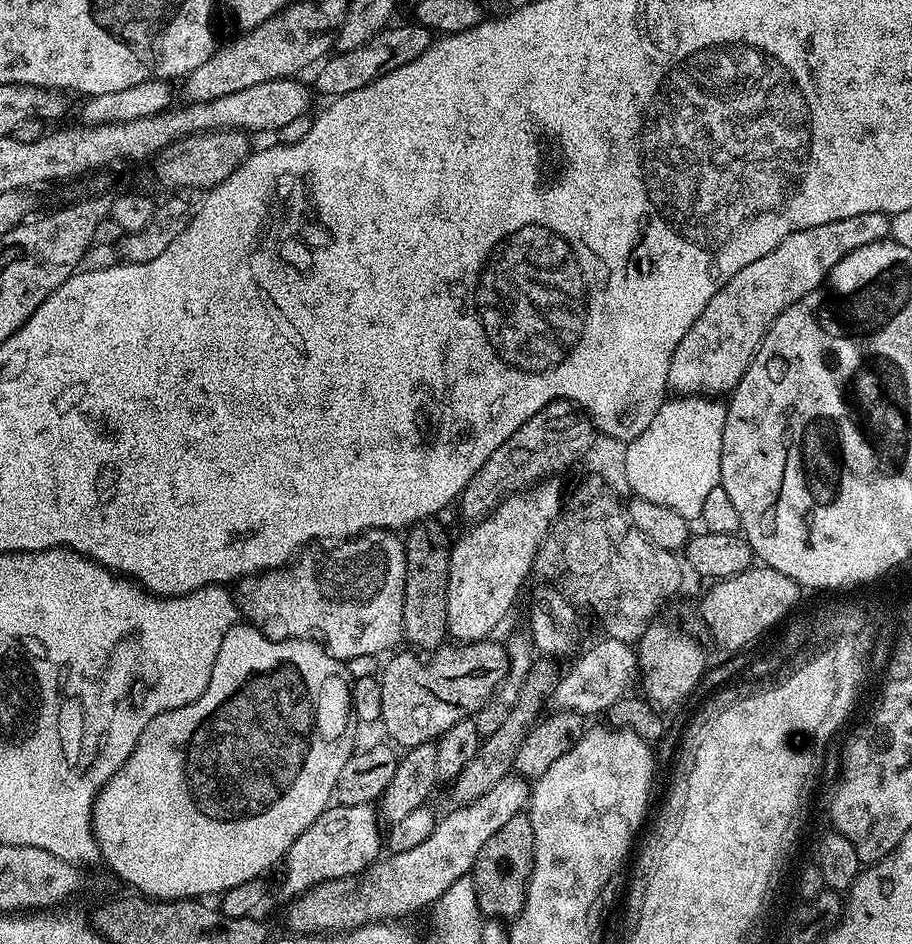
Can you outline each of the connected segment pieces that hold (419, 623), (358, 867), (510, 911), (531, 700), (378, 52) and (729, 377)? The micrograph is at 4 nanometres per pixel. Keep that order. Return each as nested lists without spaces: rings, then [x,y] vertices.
[[[427,520],[415,524],[405,535],[407,554],[406,586],[403,587],[403,626],[401,635],[409,647],[420,652],[429,652],[441,647],[447,639],[450,540],[434,524]]]
[[[337,803],[330,806],[314,823],[306,826],[302,834],[298,834],[284,855],[280,892],[287,898],[295,898],[327,880],[347,881],[348,876],[359,877],[381,855],[380,848],[382,852],[382,824],[372,804]]]
[[[527,814],[510,818],[491,838],[486,838],[482,850],[478,850],[476,865],[470,879],[476,885],[476,897],[485,917],[501,922],[511,921],[526,902],[526,890],[534,866],[534,826]]]
[[[533,663],[532,669],[528,672],[528,677],[524,680],[523,686],[520,687],[518,698],[514,701],[511,708],[503,713],[504,721],[489,736],[487,733],[481,739],[474,758],[470,758],[470,762],[466,762],[466,766],[463,767],[462,774],[458,774],[456,779],[451,781],[450,788],[452,788],[453,800],[451,803],[453,805],[463,806],[474,802],[482,794],[486,794],[486,790],[496,786],[504,776],[509,775],[513,771],[516,755],[518,754],[518,746],[522,746],[528,729],[537,723],[538,717],[545,711],[543,708],[544,706],[546,708],[546,705],[549,703],[549,697],[555,690],[558,671],[556,672],[556,668],[552,664],[555,663]]]
[[[415,22],[395,24],[374,34],[374,38],[362,42],[362,46],[354,46],[354,50],[329,55],[315,69],[315,72],[317,71],[315,91],[317,93],[320,91],[322,95],[328,96],[327,98],[335,98],[350,94],[354,90],[362,90],[362,86],[374,82],[379,76],[390,74],[390,70],[398,70],[398,66],[406,66],[406,62],[414,62],[414,58],[421,56],[432,44],[434,34],[429,28],[424,28]]]
[[[867,212],[854,214],[854,218],[822,222],[822,226],[810,226],[806,230],[798,230],[782,238],[782,242],[778,242],[778,246],[774,246],[770,254],[758,258],[758,262],[750,262],[750,266],[742,266],[742,270],[738,270],[738,274],[730,277],[720,287],[718,294],[714,294],[714,298],[706,302],[706,310],[702,310],[694,326],[686,330],[686,338],[678,342],[678,350],[674,350],[674,358],[670,358],[669,389],[676,394],[720,394],[716,392],[730,394],[733,392],[742,374],[746,374],[754,354],[760,349],[760,344],[768,333],[768,327],[791,304],[812,292],[808,284],[814,285],[815,288],[823,284],[830,270],[834,270],[834,266],[838,266],[838,262],[842,262],[846,254],[854,250],[862,250],[862,246],[870,246],[870,242],[889,239],[891,224],[887,212]]]

